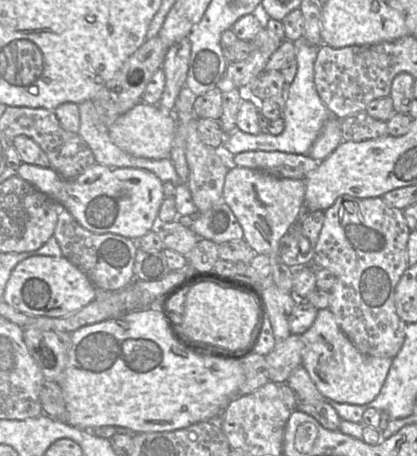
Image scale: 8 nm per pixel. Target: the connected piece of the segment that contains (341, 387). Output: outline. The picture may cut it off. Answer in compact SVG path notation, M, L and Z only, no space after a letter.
M319 309L312 326L301 334L304 348L302 366L307 370L318 391L338 403L365 405L379 394L393 358L366 356L360 353L341 331L329 309Z

